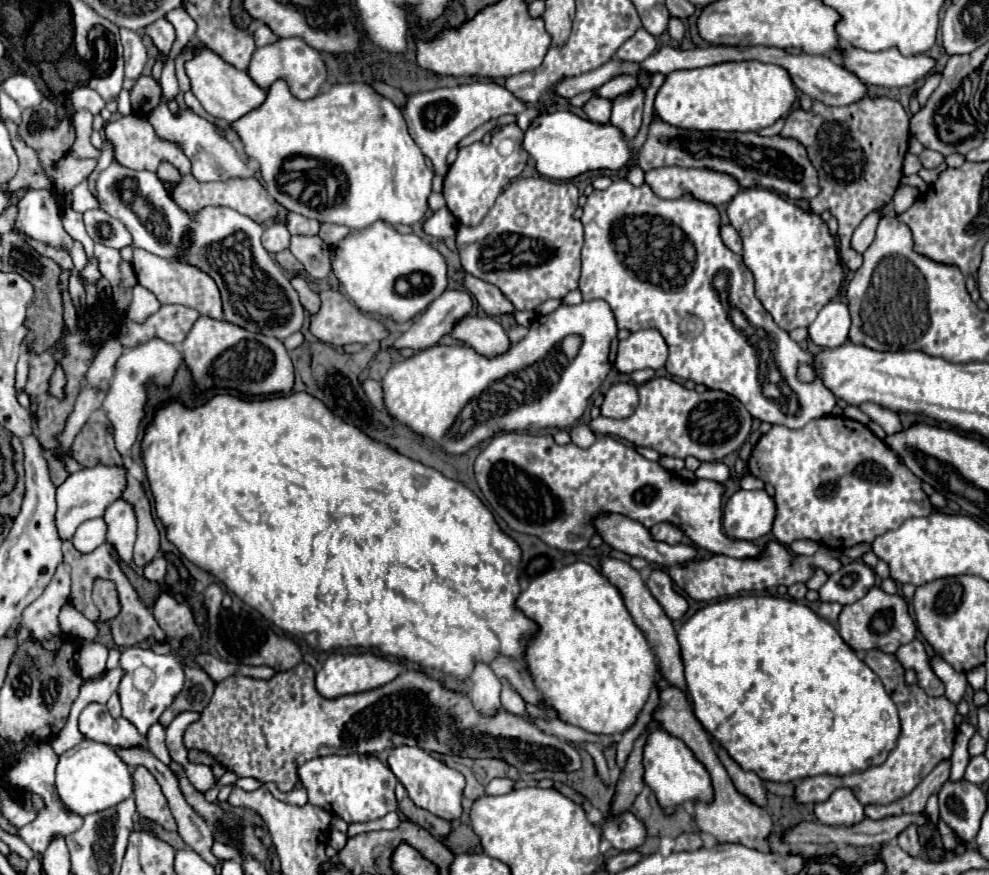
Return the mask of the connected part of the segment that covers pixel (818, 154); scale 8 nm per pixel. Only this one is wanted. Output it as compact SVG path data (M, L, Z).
M863 96L849 106L827 106L813 100L811 110L795 108L787 114L781 136L799 140L819 172L821 192L811 200L811 212L831 210L839 220L839 254L851 272L863 264L863 254L851 248L851 236L861 220L875 208L883 208L903 176L903 158L909 144L909 114L901 102L889 96Z

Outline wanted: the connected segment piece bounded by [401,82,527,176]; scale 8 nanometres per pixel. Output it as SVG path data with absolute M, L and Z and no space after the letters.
M471 82L455 88L437 88L431 92L413 94L407 98L401 112L409 126L411 138L417 142L423 154L431 158L435 172L441 172L441 176L445 176L447 172L445 158L461 138L465 138L467 134L471 134L489 120L497 120L503 114L519 114L525 108L527 106L523 102L515 100L515 96L511 96L511 92L507 92L499 84Z

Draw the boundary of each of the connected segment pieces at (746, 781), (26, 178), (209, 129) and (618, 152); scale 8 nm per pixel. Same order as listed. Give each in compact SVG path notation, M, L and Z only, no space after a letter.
M717 748L717 754L719 754L719 760L721 764L725 766L725 770L729 772L735 788L747 796L753 804L759 804L759 806L765 806L767 804L767 794L765 794L765 788L763 788L763 782L761 778L755 774L755 772L745 772L739 768L739 764L735 764L735 760L731 760L731 756L723 750L723 748Z
M3 120L9 134L11 134L11 140L13 140L13 146L15 146L15 152L19 156L19 170L15 174L15 178L7 184L9 186L9 192L15 192L19 190L21 186L29 186L29 188L47 188L47 190L53 190L53 184L51 180L47 178L45 170L39 166L39 160L35 156L35 150L29 148L25 142L17 140L17 124L11 122L11 120Z
M159 104L149 114L149 122L161 140L179 144L183 154L191 160L191 174L195 180L199 180L199 182L213 182L213 180L223 182L229 178L251 178L253 176L253 170L247 162L247 156L229 138L225 138L219 132L217 124L195 114L191 108L179 108L177 112L171 112L167 108L167 104Z
M571 110L543 112L533 118L531 126L525 130L523 148L527 150L529 158L535 160L535 168L541 176L561 182L571 180L589 170L623 170L629 168L635 158L631 142L617 126L613 126L611 122L597 124L585 120L573 114Z

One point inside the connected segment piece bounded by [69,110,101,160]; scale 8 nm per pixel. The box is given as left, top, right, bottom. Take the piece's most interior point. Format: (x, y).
(82, 148)

